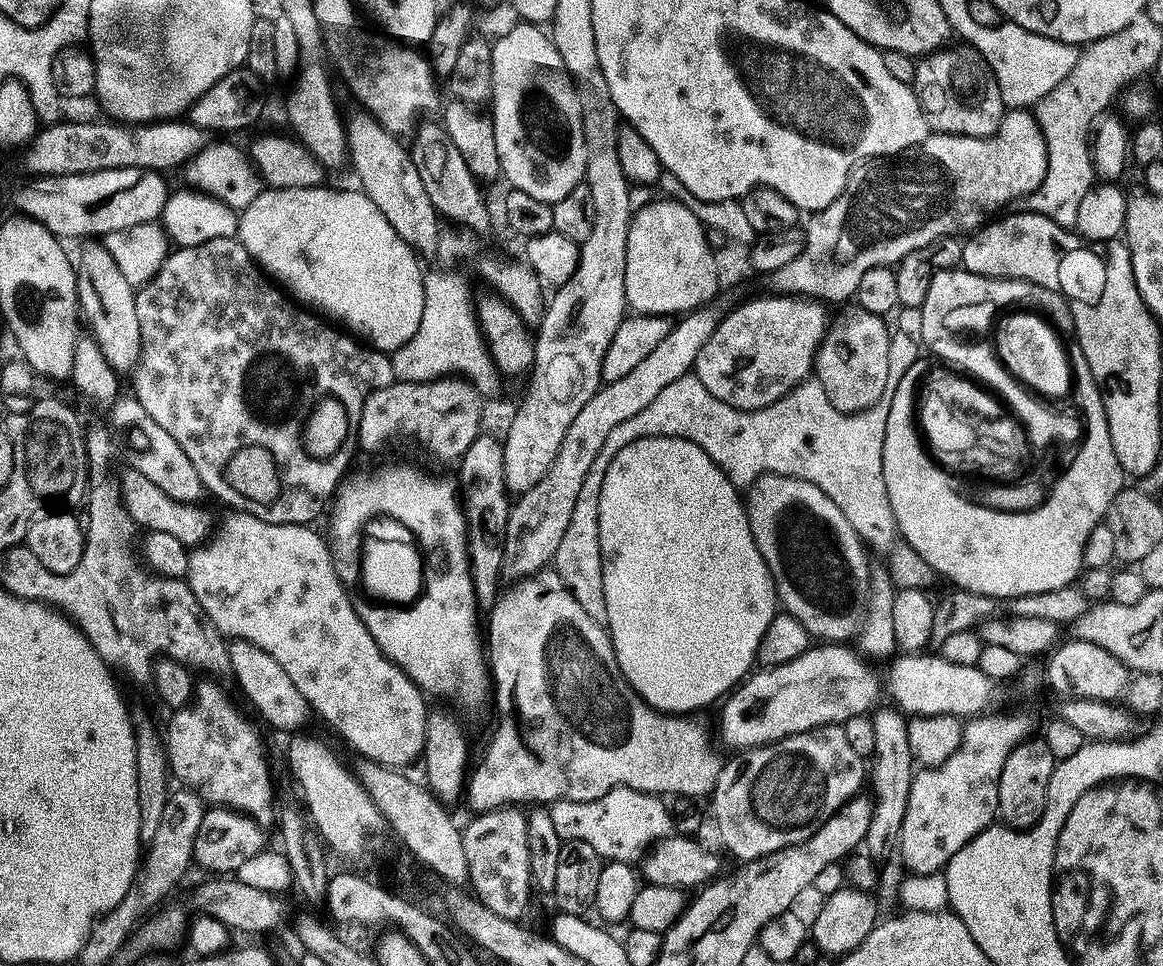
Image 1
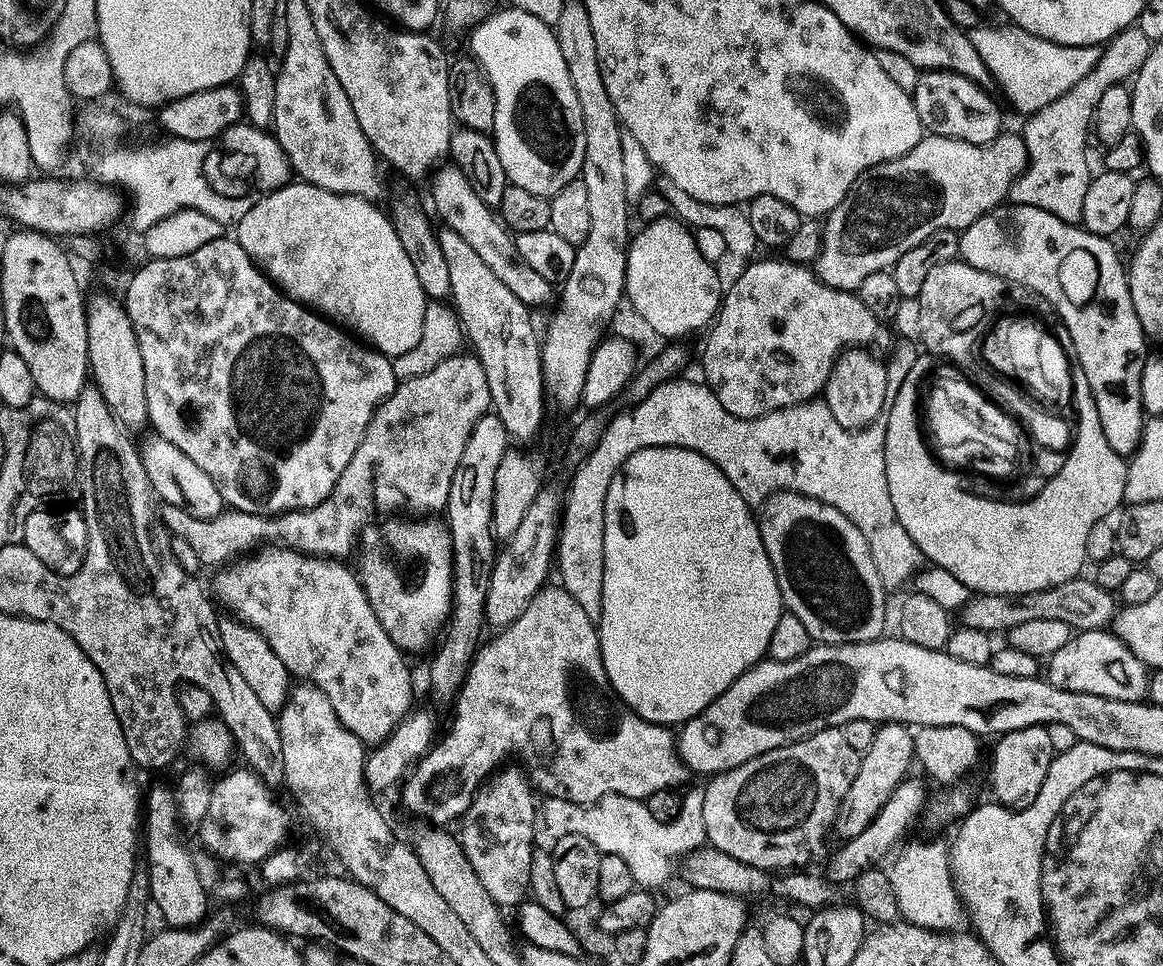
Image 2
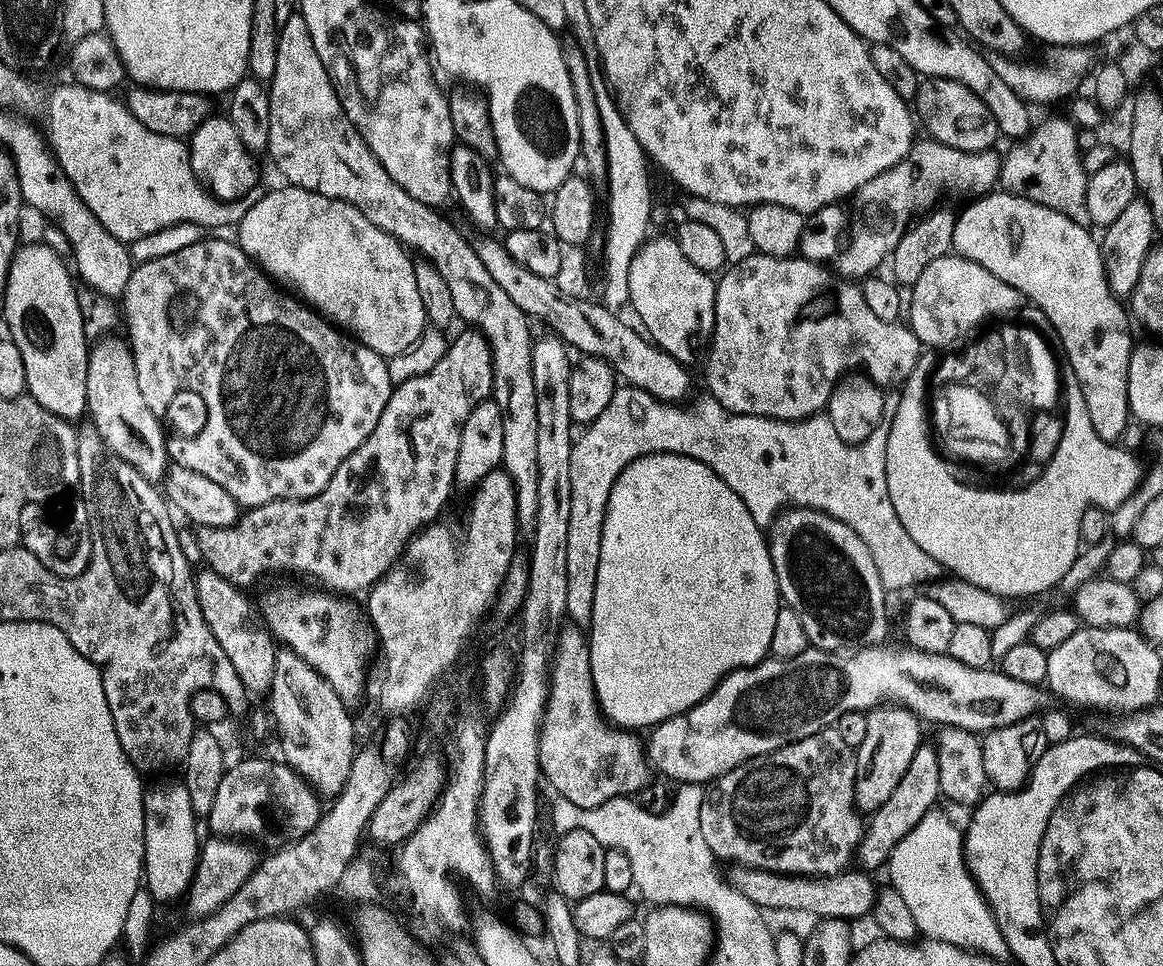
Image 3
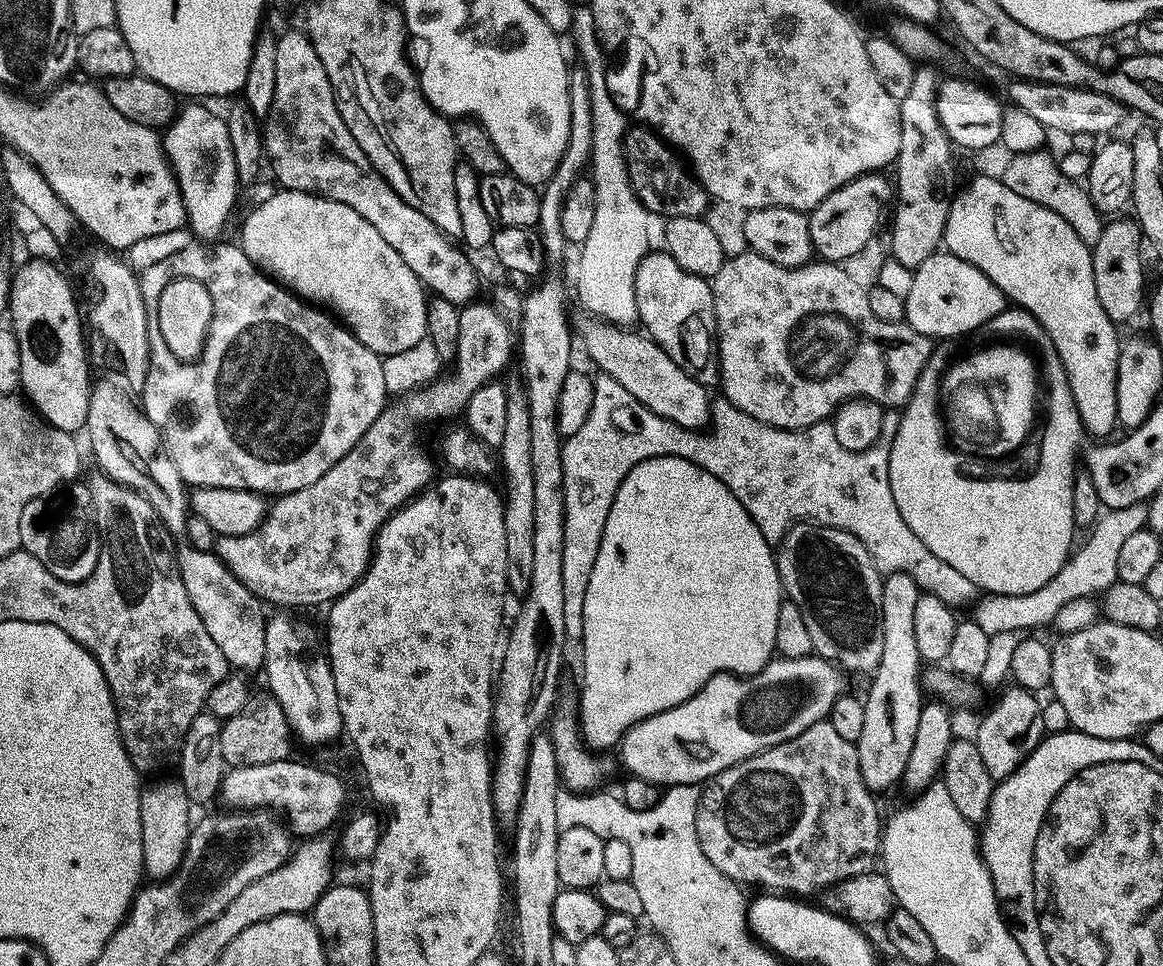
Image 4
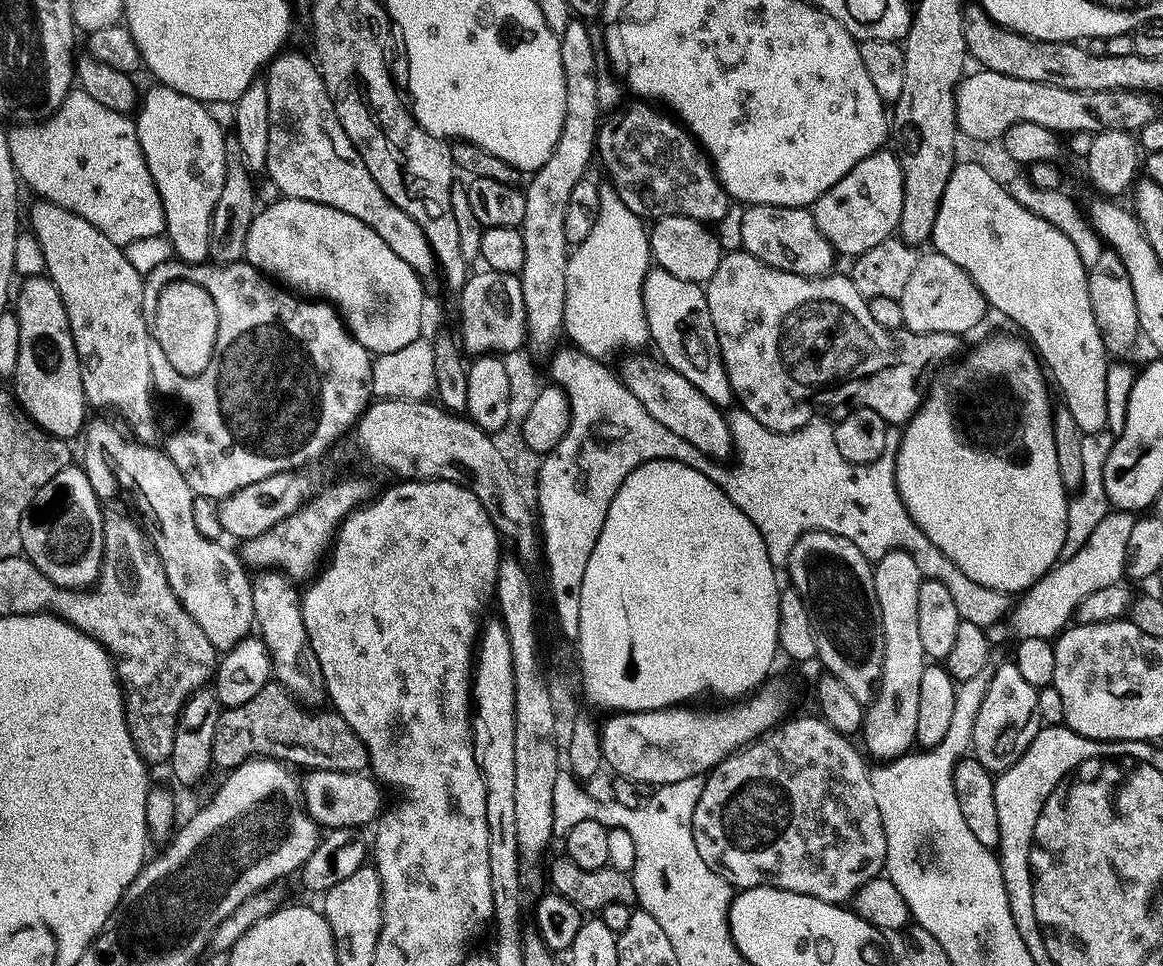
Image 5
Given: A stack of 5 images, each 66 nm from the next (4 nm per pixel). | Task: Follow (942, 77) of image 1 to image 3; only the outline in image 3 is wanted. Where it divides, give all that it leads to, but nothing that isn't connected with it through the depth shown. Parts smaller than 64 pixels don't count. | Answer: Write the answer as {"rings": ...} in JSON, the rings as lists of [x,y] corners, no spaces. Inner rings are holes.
{"rings":[[[925,79],[914,101],[914,108],[923,129],[925,126],[927,135],[937,144],[963,152],[987,152],[995,149],[996,140],[1001,139],[1000,128],[988,114],[985,104],[970,89],[953,80]]]}

